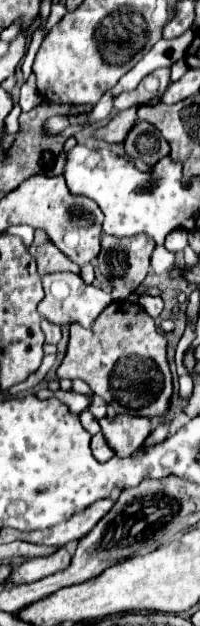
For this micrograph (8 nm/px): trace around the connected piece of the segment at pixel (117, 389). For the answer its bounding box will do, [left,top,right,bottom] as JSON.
[57,302,173,418]

